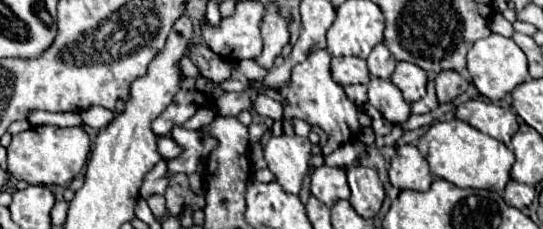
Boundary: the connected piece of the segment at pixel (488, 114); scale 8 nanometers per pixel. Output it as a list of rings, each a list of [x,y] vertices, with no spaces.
[[[469,99],[465,103],[459,103],[455,115],[457,119],[503,143],[507,143],[519,129],[517,117],[511,109],[505,109],[485,99]]]

